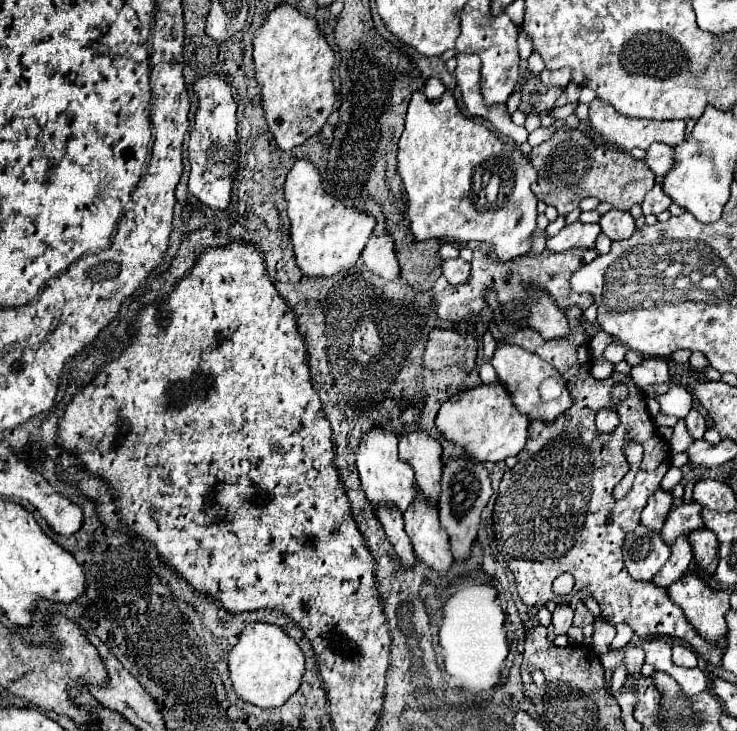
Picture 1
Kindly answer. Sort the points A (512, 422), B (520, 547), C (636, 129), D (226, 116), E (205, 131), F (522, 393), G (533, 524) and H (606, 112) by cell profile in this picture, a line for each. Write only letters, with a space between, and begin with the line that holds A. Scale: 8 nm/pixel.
A
B G
C H
D E
F

